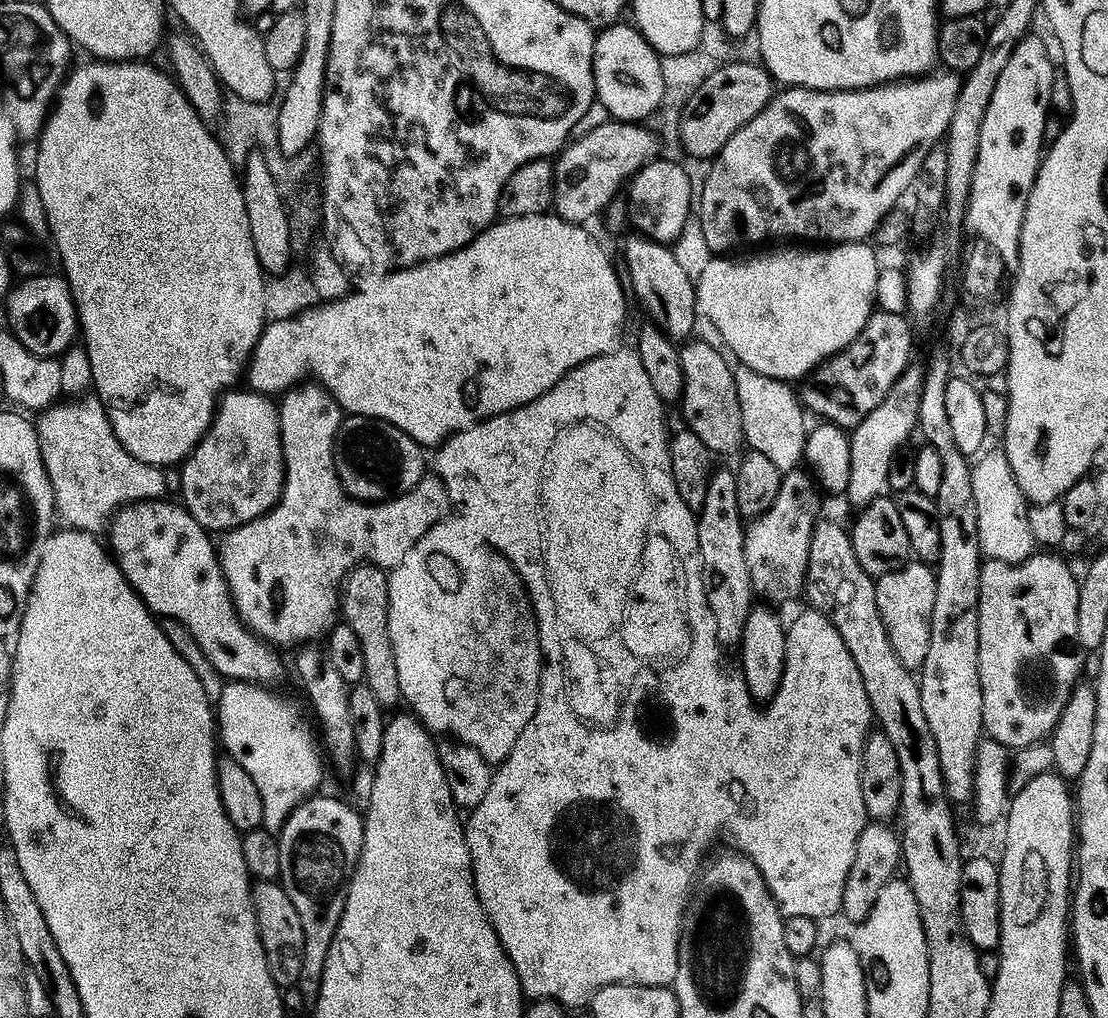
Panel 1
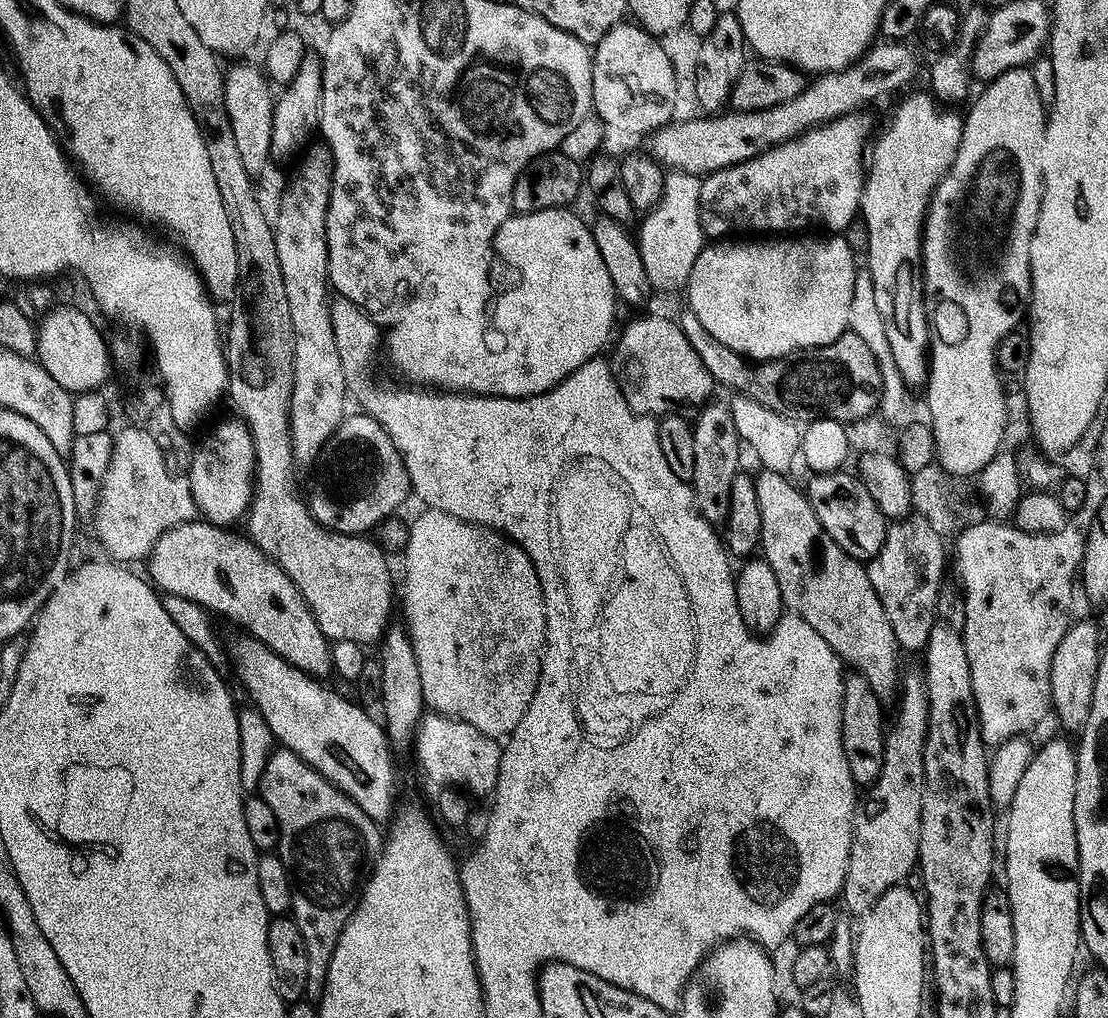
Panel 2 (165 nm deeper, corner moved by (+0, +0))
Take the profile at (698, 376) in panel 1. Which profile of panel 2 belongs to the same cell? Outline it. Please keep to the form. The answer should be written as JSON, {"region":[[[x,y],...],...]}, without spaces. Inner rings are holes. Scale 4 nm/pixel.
{"region":[[[644,316],[641,320],[630,321],[620,336],[614,368],[622,381],[624,397],[628,404],[643,416],[655,417],[656,412],[660,412],[659,414],[688,414],[688,411],[691,413],[693,410],[699,410],[713,399],[714,381],[710,370],[706,370],[702,358],[698,356],[694,346],[690,344],[675,319],[666,320],[662,316]]]}

